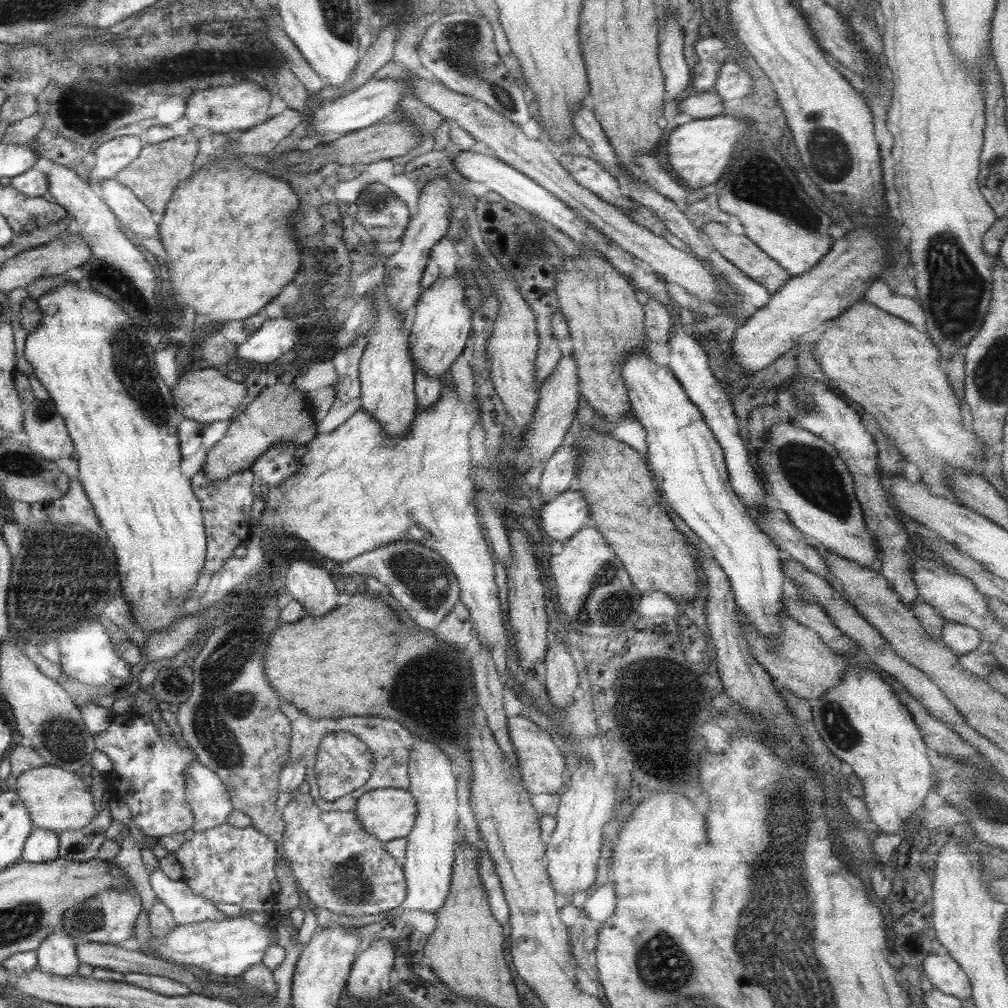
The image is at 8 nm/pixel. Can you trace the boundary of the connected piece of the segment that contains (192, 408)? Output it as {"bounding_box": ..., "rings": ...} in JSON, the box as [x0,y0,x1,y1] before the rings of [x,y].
{"bounding_box":[170,366,249,424],"rings":[[[195,366],[181,374],[178,382],[170,389],[170,393],[173,395],[176,410],[184,418],[200,424],[231,421],[240,410],[243,410],[242,404],[249,394],[245,382],[233,381],[214,367],[201,369]]]}

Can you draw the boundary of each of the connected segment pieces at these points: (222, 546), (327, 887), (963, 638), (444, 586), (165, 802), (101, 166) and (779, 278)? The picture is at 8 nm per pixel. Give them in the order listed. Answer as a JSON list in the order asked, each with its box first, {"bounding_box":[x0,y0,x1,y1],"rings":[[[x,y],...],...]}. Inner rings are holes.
[{"bounding_box":[191,469,255,570],"rings":[[[242,469],[238,473],[224,478],[224,480],[210,480],[204,470],[192,476],[191,485],[200,501],[204,528],[207,538],[207,554],[202,570],[220,569],[228,557],[234,554],[234,549],[246,544],[251,538],[252,482],[255,474],[249,469]]]},{"bounding_box":[281,793,407,921],"rings":[[[298,793],[282,810],[281,818],[285,825],[282,838],[284,854],[296,878],[300,893],[309,905],[316,909],[326,908],[334,917],[354,921],[369,914],[387,913],[404,902],[407,896],[404,869],[384,849],[384,843],[364,831],[354,812],[341,814],[320,811],[310,794]]]},{"bounding_box":[942,621,984,654],"rings":[[[946,621],[942,632],[942,643],[951,648],[956,654],[968,654],[984,645],[982,633],[971,626]]]},{"bounding_box":[336,541,459,632],"rings":[[[399,541],[368,551],[336,567],[352,578],[374,576],[423,631],[432,632],[459,602],[459,584],[448,563],[436,551],[413,541]]]},{"bounding_box":[93,716,197,839],"rings":[[[150,716],[134,717],[128,724],[124,725],[112,723],[104,732],[93,736],[93,742],[96,750],[108,755],[112,760],[113,770],[109,776],[110,783],[113,785],[114,798],[122,797],[124,804],[130,808],[132,821],[136,823],[136,826],[144,835],[159,839],[193,829],[194,818],[185,799],[185,773],[191,764],[197,761],[197,755],[188,745],[180,745],[175,738],[170,742],[162,740],[158,733],[158,726],[152,722]]]},{"bounding_box":[92,134,143,180],"rings":[[[121,134],[102,143],[95,149],[94,170],[92,176],[98,180],[114,179],[116,173],[128,166],[141,151],[143,136],[139,134]]]},{"bounding_box":[702,222,792,294],"rings":[[[708,222],[702,228],[702,235],[708,240],[710,246],[720,253],[725,260],[738,268],[743,274],[755,282],[762,284],[771,294],[785,287],[792,277],[781,268],[772,257],[768,256],[762,249],[758,248],[745,234],[738,236],[726,228],[726,225]]]}]

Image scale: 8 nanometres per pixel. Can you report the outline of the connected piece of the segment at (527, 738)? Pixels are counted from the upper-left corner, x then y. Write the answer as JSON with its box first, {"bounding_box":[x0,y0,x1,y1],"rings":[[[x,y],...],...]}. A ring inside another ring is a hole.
{"bounding_box":[507,716,566,796],"rings":[[[514,716],[507,720],[510,741],[517,757],[520,776],[525,790],[532,796],[539,793],[558,793],[564,789],[562,773],[566,767],[564,752],[552,735],[528,718]]]}

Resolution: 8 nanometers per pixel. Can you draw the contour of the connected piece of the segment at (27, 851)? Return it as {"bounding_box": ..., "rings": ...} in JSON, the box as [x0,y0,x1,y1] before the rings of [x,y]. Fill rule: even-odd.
{"bounding_box":[21,829,59,863],"rings":[[[35,829],[24,843],[21,861],[43,863],[59,856],[59,836],[54,832]]]}

